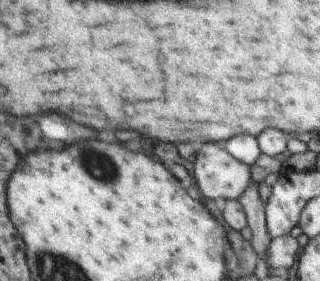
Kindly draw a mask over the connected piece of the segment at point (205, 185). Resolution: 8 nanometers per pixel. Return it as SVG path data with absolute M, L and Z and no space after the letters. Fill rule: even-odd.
M221 143L196 146L195 187L200 198L239 200L251 183L251 167L237 161Z

